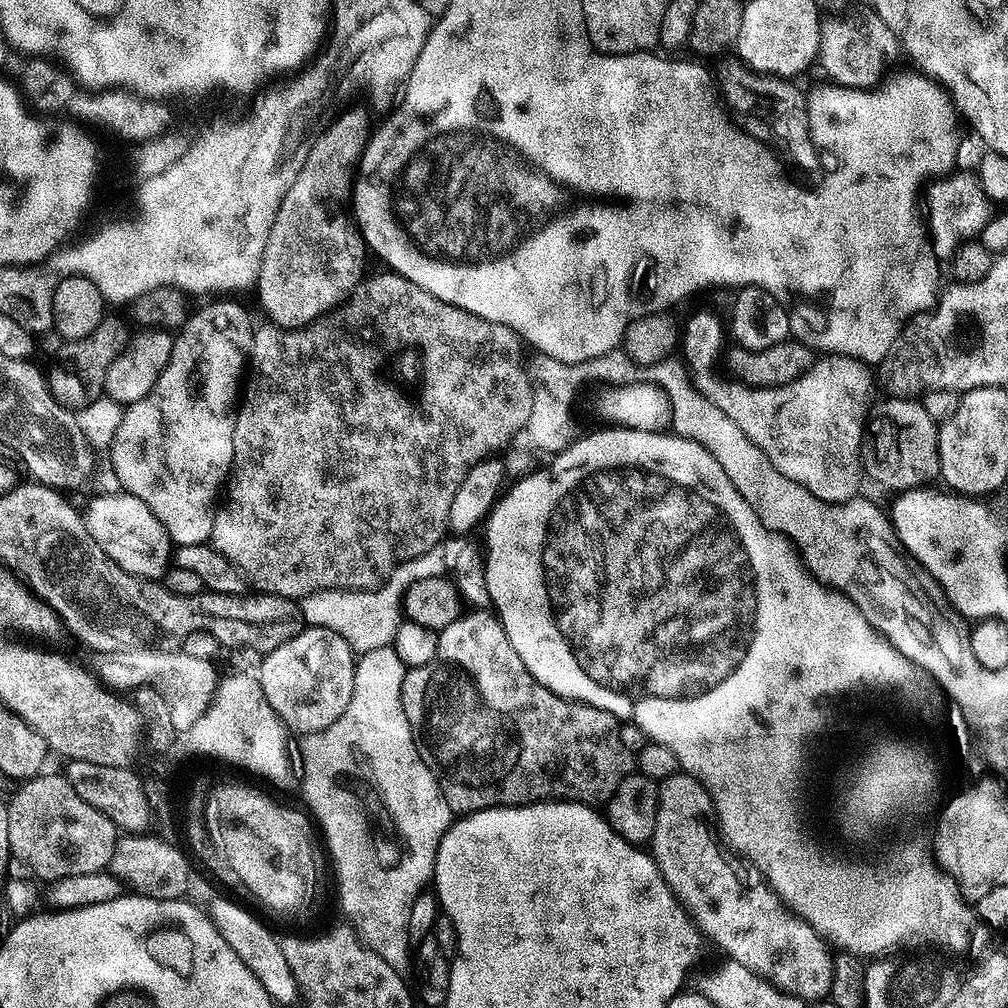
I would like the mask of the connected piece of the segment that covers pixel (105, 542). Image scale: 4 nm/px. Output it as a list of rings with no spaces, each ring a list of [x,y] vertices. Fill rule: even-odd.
[[[123,490],[115,491],[109,496],[94,497],[86,507],[90,534],[94,534],[94,540],[102,546],[102,550],[106,550],[106,554],[130,574],[144,580],[163,581],[174,556],[174,545],[166,526],[158,522],[154,510],[150,510],[142,498],[134,498]]]

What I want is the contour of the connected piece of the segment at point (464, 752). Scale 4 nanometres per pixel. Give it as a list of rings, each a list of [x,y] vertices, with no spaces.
[[[480,608],[477,612],[468,612],[465,616],[464,613],[457,615],[456,620],[450,622],[450,626],[446,626],[438,633],[436,657],[421,668],[408,668],[402,682],[402,710],[406,710],[406,718],[410,722],[412,733],[416,735],[420,757],[436,775],[436,781],[450,810],[453,814],[467,814],[481,812],[487,808],[519,808],[521,804],[539,804],[546,800],[570,800],[573,804],[589,806],[607,805],[614,790],[618,790],[618,786],[622,786],[624,779],[634,770],[634,753],[622,744],[621,721],[606,710],[584,704],[581,700],[568,700],[565,696],[554,694],[546,686],[542,686],[542,682],[538,682],[538,678],[534,678],[534,674],[526,670],[526,662],[518,658],[518,650],[510,646],[510,638],[506,638],[506,630],[500,617],[495,611],[485,608]]]

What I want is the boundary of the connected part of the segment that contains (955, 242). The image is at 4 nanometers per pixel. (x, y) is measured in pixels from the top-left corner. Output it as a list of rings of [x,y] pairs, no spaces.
[[[960,171],[933,179],[933,184],[928,188],[926,231],[930,237],[932,252],[940,262],[951,261],[952,255],[960,249],[962,242],[979,237],[994,215],[993,201],[982,190],[979,176],[971,171]]]

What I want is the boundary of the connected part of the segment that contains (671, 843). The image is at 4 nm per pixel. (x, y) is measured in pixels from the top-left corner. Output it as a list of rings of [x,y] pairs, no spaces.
[[[677,774],[659,781],[658,818],[650,841],[650,855],[662,878],[688,910],[697,928],[725,952],[731,963],[746,966],[754,975],[769,980],[775,988],[789,992],[799,1000],[811,1002],[829,995],[832,985],[832,963],[829,945],[807,922],[781,900],[768,885],[756,865],[730,850],[721,833],[713,827],[712,796],[687,774]]]

